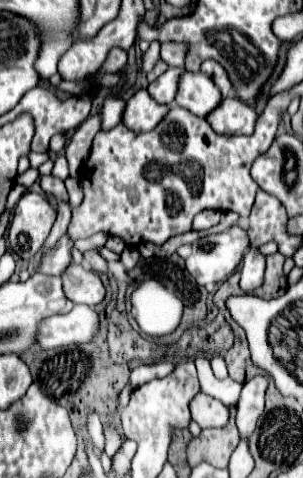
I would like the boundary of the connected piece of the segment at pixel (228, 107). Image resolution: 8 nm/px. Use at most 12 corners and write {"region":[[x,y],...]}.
{"region":[[236,97],[206,117],[216,133],[252,135],[256,109]]}

